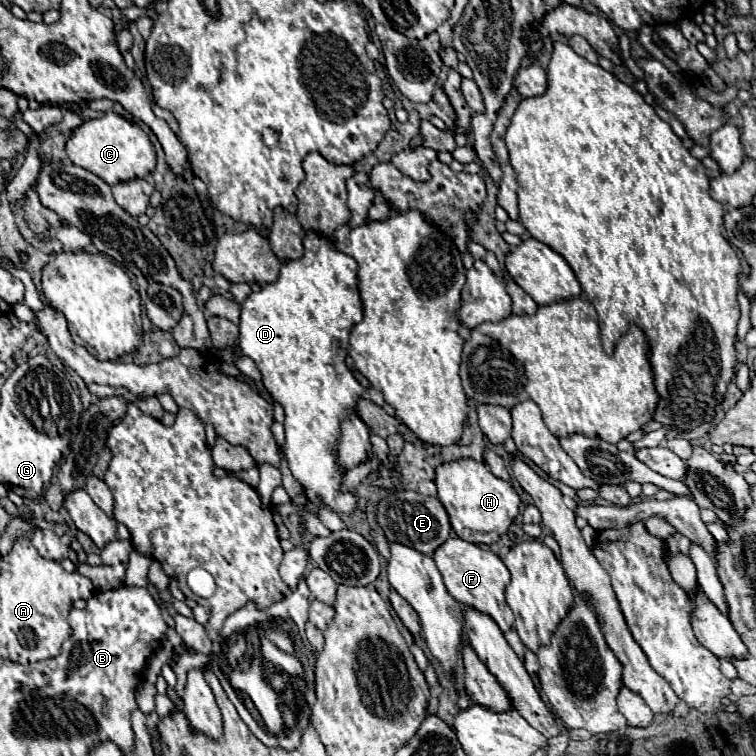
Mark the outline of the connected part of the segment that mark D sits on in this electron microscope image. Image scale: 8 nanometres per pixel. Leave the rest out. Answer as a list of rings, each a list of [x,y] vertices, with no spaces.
[[[311,231],[307,233],[307,237],[303,239],[303,245],[305,245],[305,253],[299,257],[299,259],[291,259],[291,261],[285,261],[283,267],[281,267],[281,275],[275,283],[267,283],[261,287],[259,293],[251,293],[247,297],[245,303],[241,303],[241,321],[239,321],[239,347],[241,347],[241,353],[243,355],[249,355],[251,359],[255,359],[261,375],[263,375],[263,385],[267,387],[267,391],[271,393],[271,397],[275,401],[279,401],[283,407],[285,407],[285,457],[289,461],[289,469],[291,473],[295,475],[295,479],[305,487],[305,495],[309,497],[309,503],[307,507],[317,511],[315,507],[315,497],[323,497],[323,501],[335,511],[335,513],[351,513],[353,507],[355,507],[355,495],[353,493],[341,493],[339,491],[339,479],[343,475],[343,471],[339,471],[337,467],[337,441],[339,441],[339,423],[341,419],[347,415],[347,413],[353,413],[355,411],[355,403],[357,399],[365,393],[365,389],[355,381],[355,377],[351,375],[351,371],[347,369],[345,365],[345,355],[347,355],[347,347],[349,347],[349,333],[351,333],[351,327],[361,323],[363,319],[363,303],[361,303],[361,295],[359,295],[359,277],[357,277],[357,263],[353,257],[341,253],[335,249],[335,245],[319,235],[317,231]]]

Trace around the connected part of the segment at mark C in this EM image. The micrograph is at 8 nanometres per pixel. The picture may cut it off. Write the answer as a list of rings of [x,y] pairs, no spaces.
[[[109,111],[99,119],[89,119],[81,127],[73,129],[67,139],[65,151],[75,165],[95,173],[109,185],[117,185],[119,181],[141,179],[155,169],[155,161],[157,161],[151,139],[141,129],[141,125],[127,121],[115,111]]]

